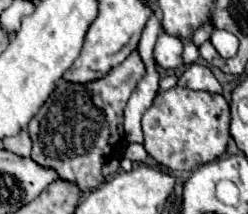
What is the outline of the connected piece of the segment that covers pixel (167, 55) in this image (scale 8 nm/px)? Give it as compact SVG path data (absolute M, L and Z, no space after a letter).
M160 32L158 42L154 46L154 60L158 66L166 70L182 68L182 40L176 36L170 36L166 32Z

